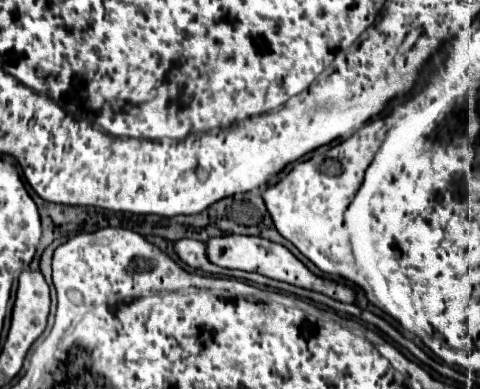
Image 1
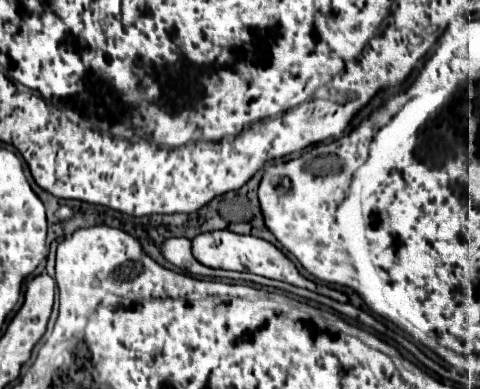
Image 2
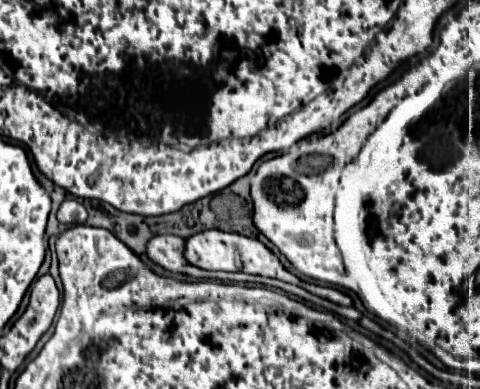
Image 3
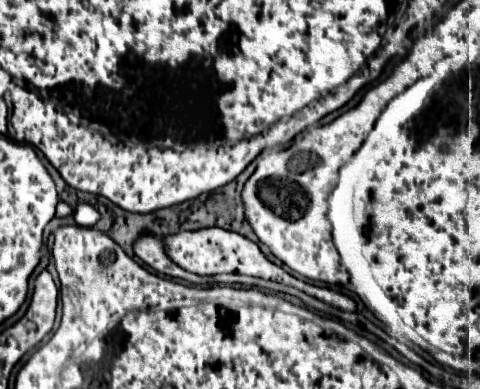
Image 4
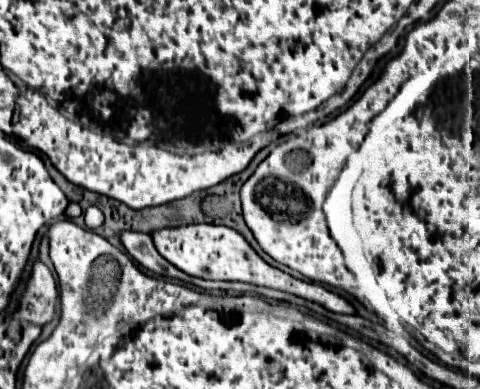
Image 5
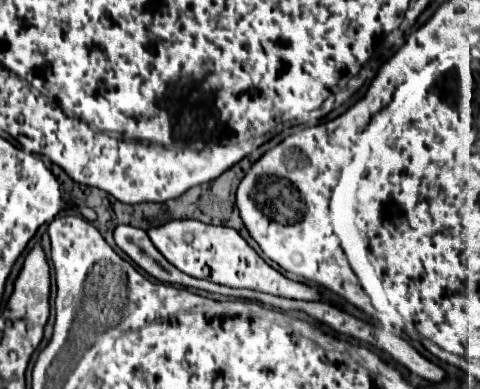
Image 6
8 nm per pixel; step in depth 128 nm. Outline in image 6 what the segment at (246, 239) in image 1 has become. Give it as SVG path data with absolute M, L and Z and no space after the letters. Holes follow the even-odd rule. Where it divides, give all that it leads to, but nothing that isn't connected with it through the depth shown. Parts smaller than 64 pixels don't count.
M170 220L162 226L150 228L148 236L154 242L154 246L160 250L160 254L188 276L206 278L216 284L224 284L232 288L260 290L260 292L268 292L268 294L284 296L284 298L314 300L314 302L324 300L318 288L290 280L282 272L268 266L234 228L212 226L198 220Z

